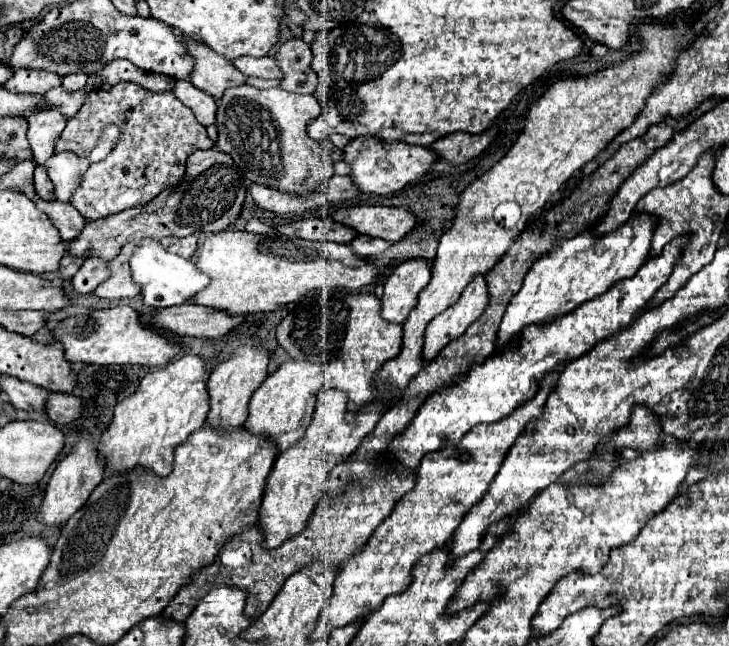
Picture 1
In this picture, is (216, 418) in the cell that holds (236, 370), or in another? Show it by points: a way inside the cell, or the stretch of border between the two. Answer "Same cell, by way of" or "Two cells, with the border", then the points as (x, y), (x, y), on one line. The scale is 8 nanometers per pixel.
Same cell, by way of (232, 384), (213, 403)

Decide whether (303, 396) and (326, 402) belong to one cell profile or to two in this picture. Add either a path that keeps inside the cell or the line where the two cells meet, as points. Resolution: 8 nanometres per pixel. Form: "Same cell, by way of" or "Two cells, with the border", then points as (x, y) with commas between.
Two cells, with the border (279, 453), (292, 448), (305, 436), (315, 410), (316, 398), (326, 386)

